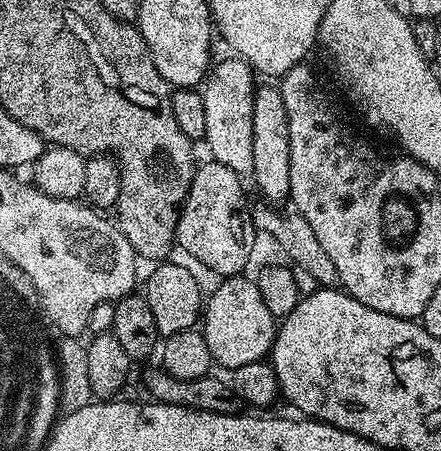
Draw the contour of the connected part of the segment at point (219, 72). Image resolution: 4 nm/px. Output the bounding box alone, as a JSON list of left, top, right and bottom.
[202,55,257,174]

